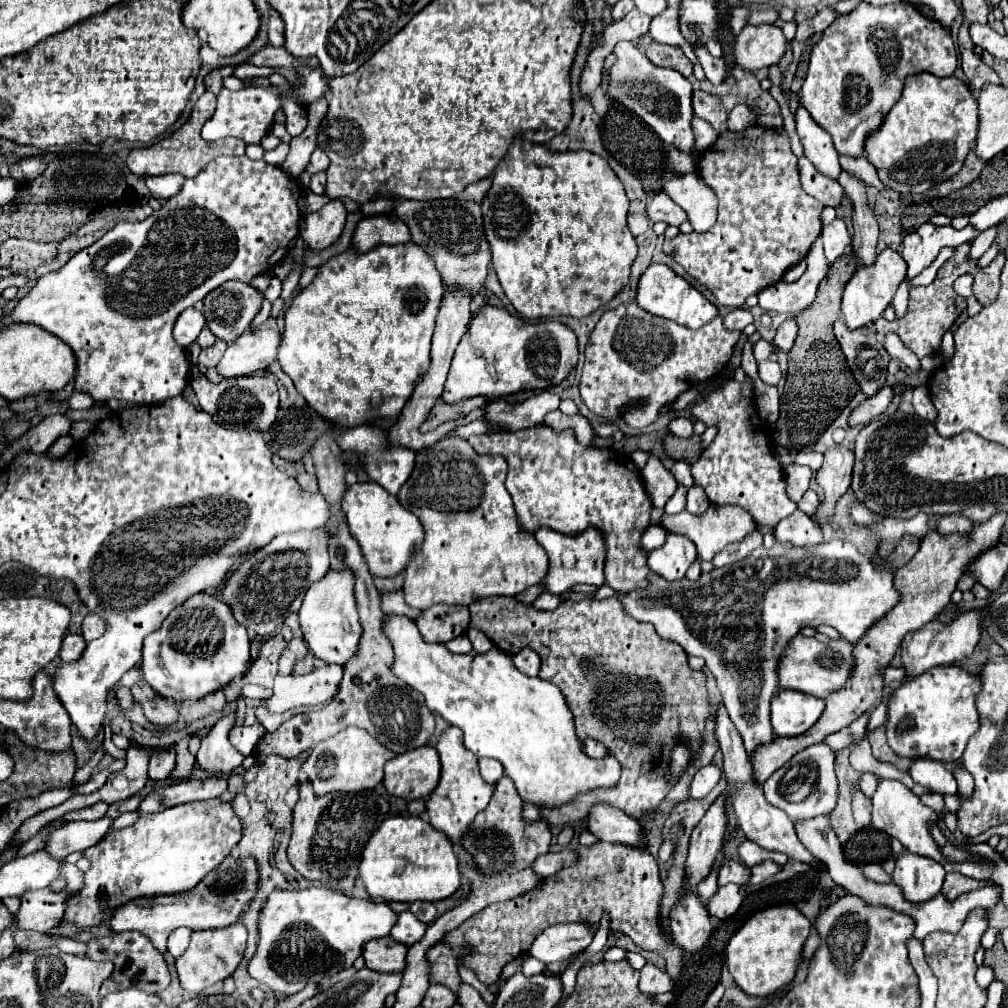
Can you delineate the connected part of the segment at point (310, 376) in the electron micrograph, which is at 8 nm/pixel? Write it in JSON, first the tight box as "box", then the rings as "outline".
{"box":[278,243,444,431],"outline":[[[406,243],[406,245],[380,245],[374,247],[368,253],[356,255],[354,251],[346,251],[334,259],[330,259],[328,263],[324,263],[320,267],[318,277],[314,279],[312,285],[308,285],[306,289],[302,289],[292,305],[288,307],[286,315],[284,315],[284,337],[282,337],[282,345],[278,351],[278,363],[282,367],[282,371],[294,381],[296,389],[304,395],[304,399],[308,401],[308,405],[326,421],[334,423],[340,431],[344,429],[352,429],[352,427],[360,427],[366,423],[372,423],[376,419],[388,419],[388,417],[398,417],[404,403],[410,399],[412,395],[412,387],[416,387],[416,383],[420,381],[420,375],[424,375],[424,371],[430,365],[430,341],[432,341],[432,333],[436,327],[436,315],[440,309],[444,297],[444,285],[442,279],[432,263],[432,257],[426,255],[426,251],[422,251],[422,247],[418,247],[416,243]]]}

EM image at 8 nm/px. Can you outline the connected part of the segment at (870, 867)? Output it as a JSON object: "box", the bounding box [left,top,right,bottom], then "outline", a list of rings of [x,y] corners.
{"box":[862,863,892,883],"outline":[[[868,863],[862,869],[864,869],[866,877],[872,879],[872,881],[876,881],[876,883],[888,883],[888,881],[892,881],[892,877],[888,873],[884,873],[884,869],[878,863]]]}

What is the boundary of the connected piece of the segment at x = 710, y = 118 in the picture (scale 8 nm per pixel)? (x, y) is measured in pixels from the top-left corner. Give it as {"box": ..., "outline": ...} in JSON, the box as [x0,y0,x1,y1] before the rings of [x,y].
{"box":[692,89,728,133],"outline":[[[702,89],[694,91],[692,93],[692,109],[694,109],[696,117],[706,119],[718,133],[722,133],[728,129],[727,113],[716,95],[706,93]]]}

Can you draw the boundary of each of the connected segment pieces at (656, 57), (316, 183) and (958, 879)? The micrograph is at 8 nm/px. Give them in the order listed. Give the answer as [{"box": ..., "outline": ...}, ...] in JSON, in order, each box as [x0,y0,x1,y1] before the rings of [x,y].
[{"box":[646,41,692,77],"outline":[[[652,41],[646,49],[646,57],[652,59],[652,63],[656,67],[666,67],[666,69],[674,69],[684,77],[692,75],[692,63],[686,59],[686,55],[672,45],[662,45]]]},{"box":[310,171,326,195],"outline":[[[320,171],[320,173],[316,173],[316,175],[312,177],[310,189],[312,189],[314,193],[318,193],[318,195],[324,195],[324,193],[326,193],[326,173],[324,173],[324,171]]]},{"box":[942,873,990,899],"outline":[[[948,873],[946,879],[944,879],[942,893],[948,895],[948,899],[956,899],[956,895],[962,895],[964,891],[974,891],[976,887],[984,887],[984,885],[990,885],[990,883],[980,883],[980,881],[974,881],[974,879],[966,879],[960,873]]]}]

